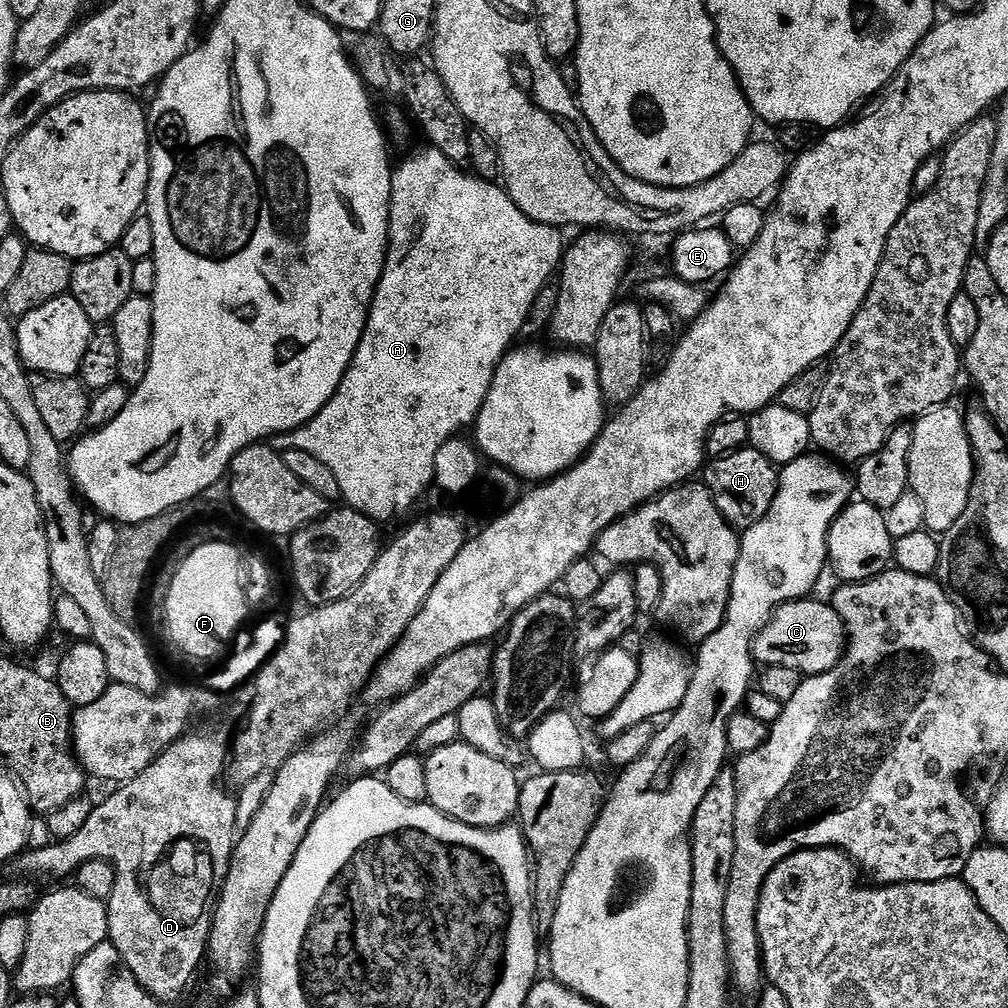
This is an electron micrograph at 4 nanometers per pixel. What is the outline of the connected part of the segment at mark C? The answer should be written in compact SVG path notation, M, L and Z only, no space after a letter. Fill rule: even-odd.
M805 598L781 604L752 640L752 658L757 665L790 666L805 677L829 672L844 657L846 633L842 618L831 603Z

